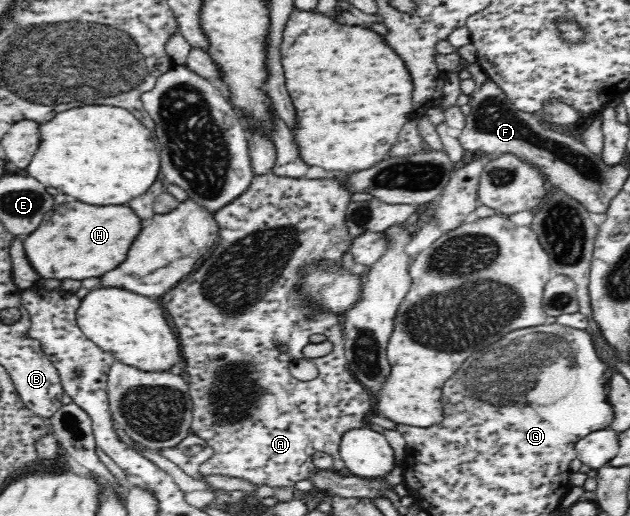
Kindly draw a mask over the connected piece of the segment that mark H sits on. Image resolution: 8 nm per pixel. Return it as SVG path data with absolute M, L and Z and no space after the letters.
M61 203L53 205L53 209L44 215L41 223L35 227L24 241L25 253L37 274L47 279L87 279L87 277L102 277L105 273L117 269L129 255L129 249L141 234L139 215L129 205L111 205L111 207L93 207L87 203Z

